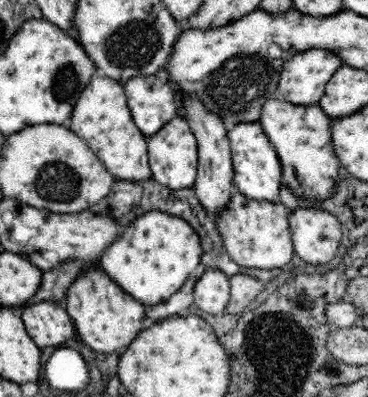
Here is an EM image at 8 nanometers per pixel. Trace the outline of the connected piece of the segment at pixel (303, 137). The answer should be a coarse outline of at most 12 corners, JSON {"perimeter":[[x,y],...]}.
{"perimeter":[[280,97],[257,122],[282,184],[327,200],[339,186],[332,118]]}

